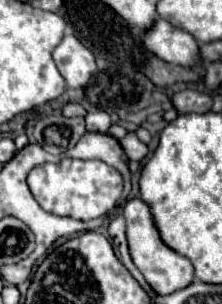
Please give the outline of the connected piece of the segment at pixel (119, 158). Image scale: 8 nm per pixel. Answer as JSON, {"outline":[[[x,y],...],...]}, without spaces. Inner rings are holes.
{"outline":[[[85,132],[83,138],[77,142],[75,148],[67,150],[63,156],[69,156],[69,158],[99,158],[103,160],[105,164],[117,168],[125,180],[125,190],[123,190],[123,198],[127,200],[129,198],[129,192],[131,192],[131,172],[129,172],[129,166],[127,166],[127,160],[125,160],[125,152],[119,144],[119,140],[115,140],[113,136],[109,134],[101,134],[101,132]]]}

